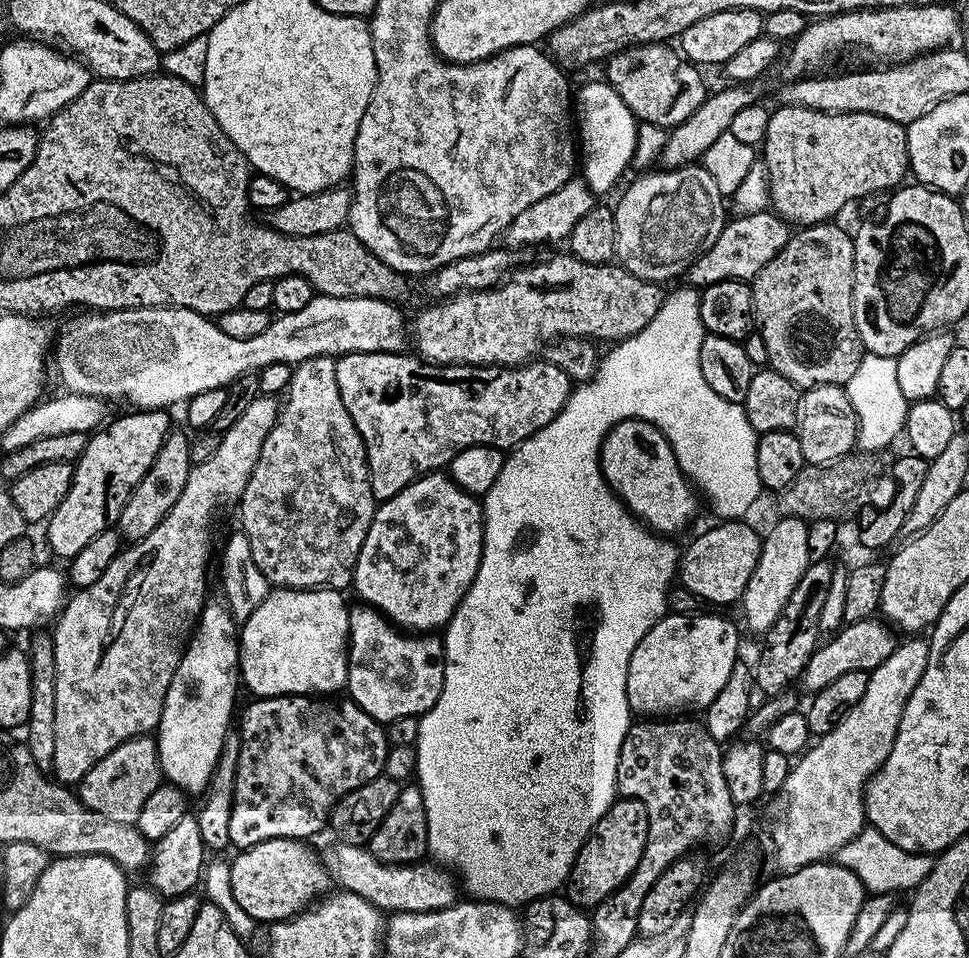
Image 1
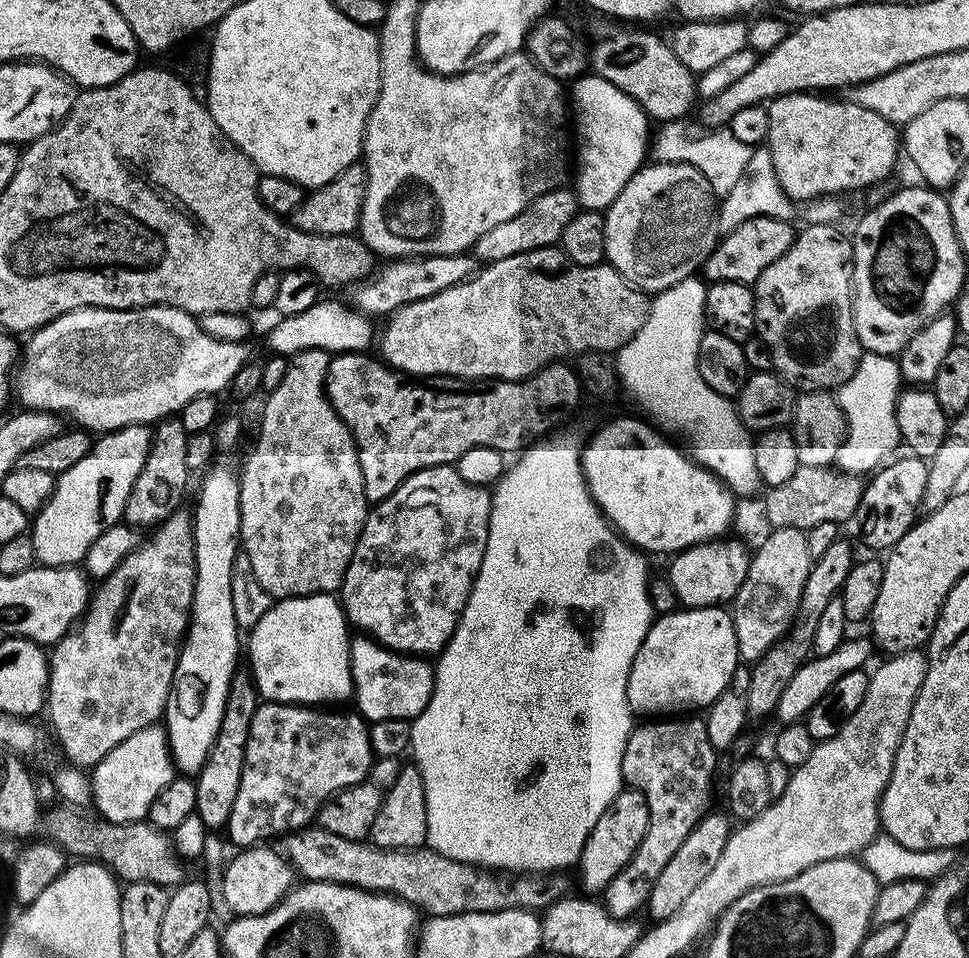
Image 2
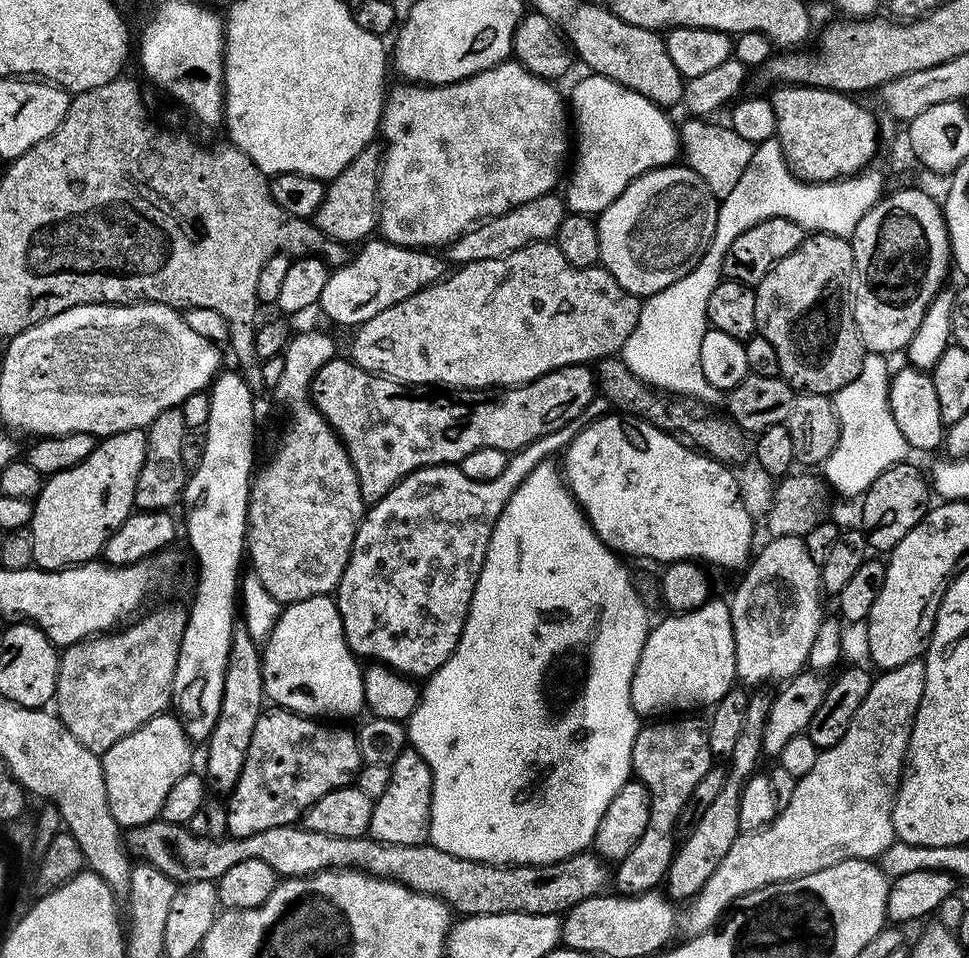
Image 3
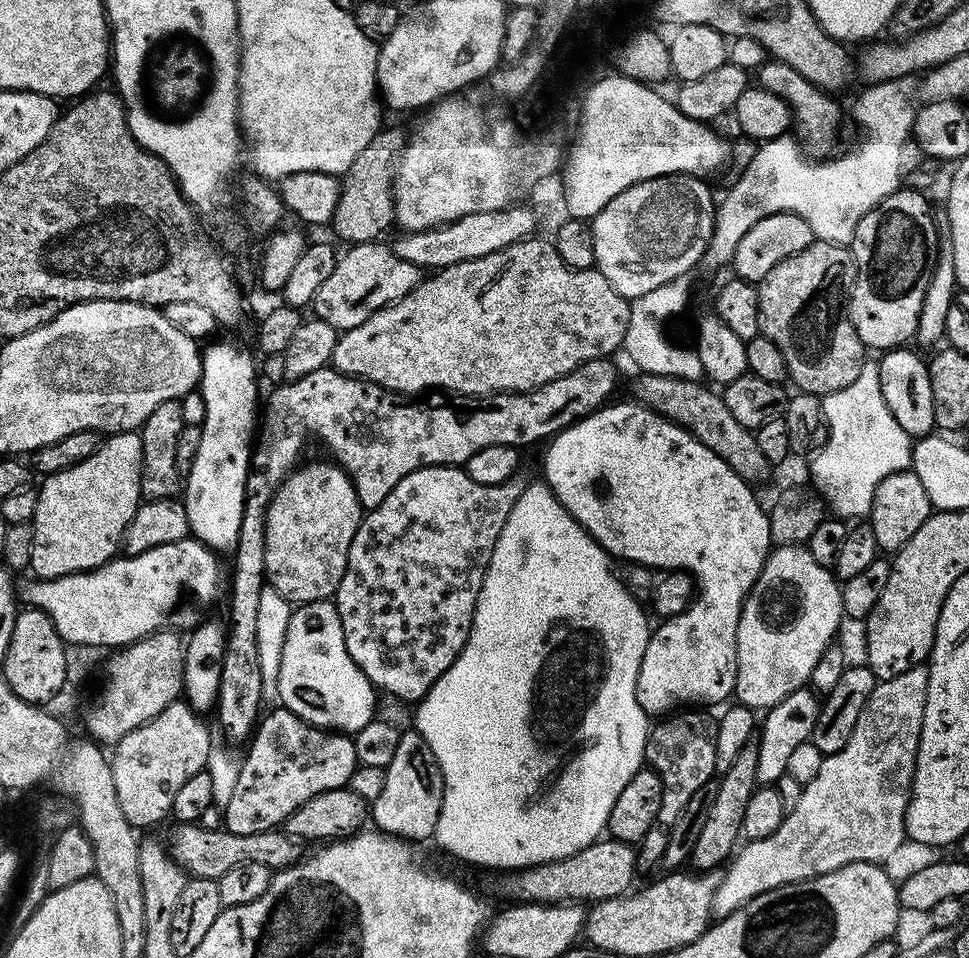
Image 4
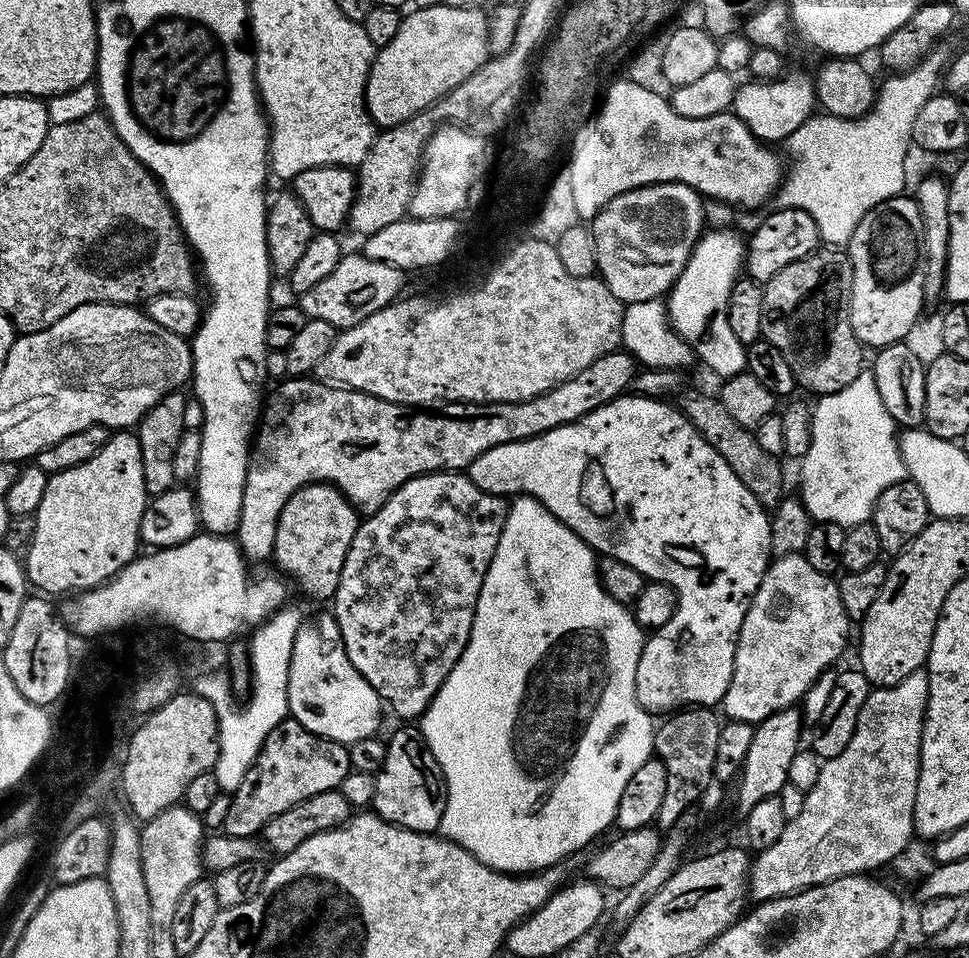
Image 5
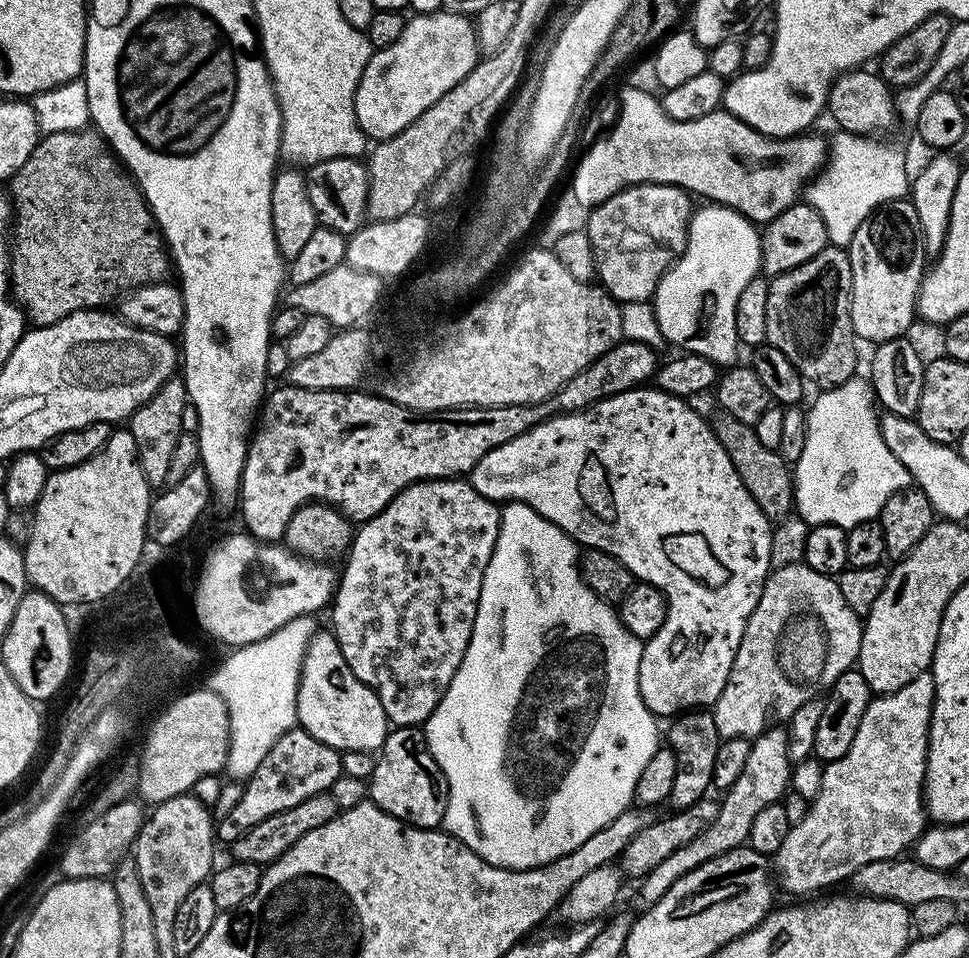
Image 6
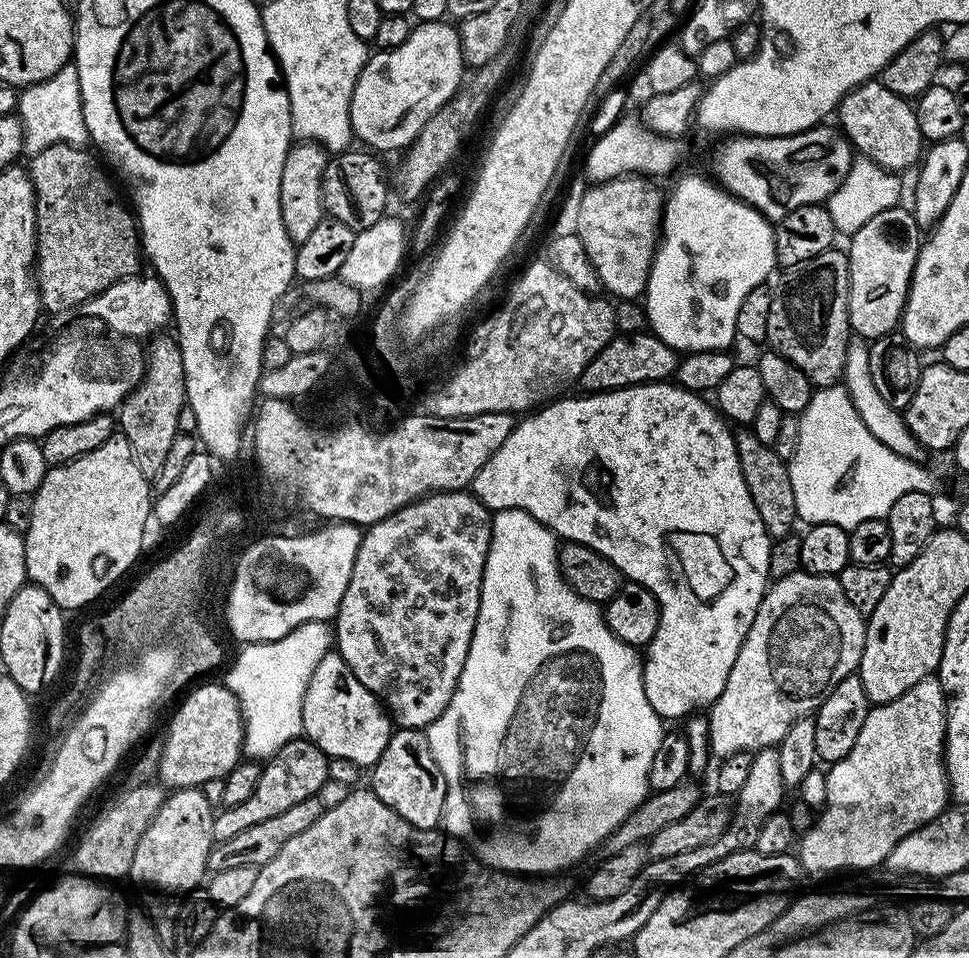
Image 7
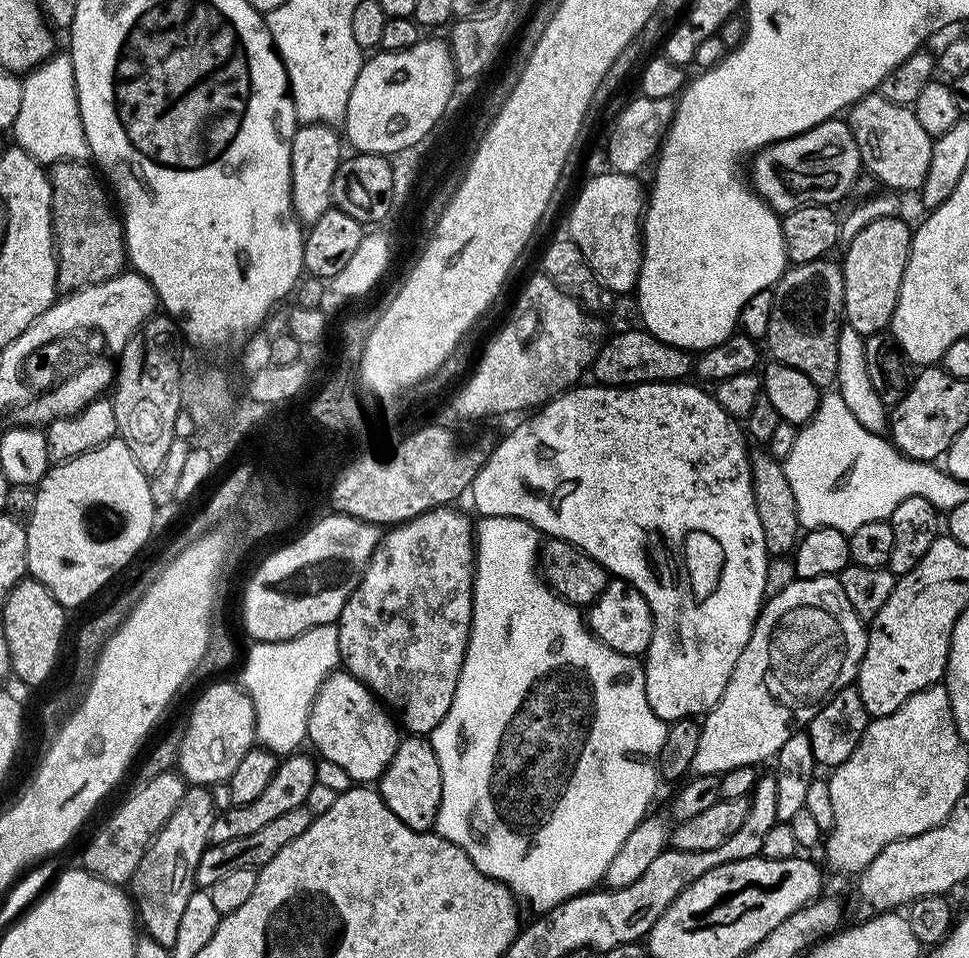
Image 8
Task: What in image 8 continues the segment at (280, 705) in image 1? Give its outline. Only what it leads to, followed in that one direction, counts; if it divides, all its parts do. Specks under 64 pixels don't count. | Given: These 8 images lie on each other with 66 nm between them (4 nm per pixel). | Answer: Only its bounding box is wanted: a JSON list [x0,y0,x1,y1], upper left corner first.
[209,754,316,844]

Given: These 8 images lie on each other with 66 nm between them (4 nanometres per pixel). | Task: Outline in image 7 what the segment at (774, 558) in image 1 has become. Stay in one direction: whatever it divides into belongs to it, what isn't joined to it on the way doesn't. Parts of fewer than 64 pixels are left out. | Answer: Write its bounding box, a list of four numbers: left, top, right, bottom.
[707,570,865,758]

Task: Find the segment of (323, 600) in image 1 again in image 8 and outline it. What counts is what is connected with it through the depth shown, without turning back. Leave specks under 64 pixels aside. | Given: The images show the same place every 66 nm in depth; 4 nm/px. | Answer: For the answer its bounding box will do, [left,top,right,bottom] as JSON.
[307,670,402,782]

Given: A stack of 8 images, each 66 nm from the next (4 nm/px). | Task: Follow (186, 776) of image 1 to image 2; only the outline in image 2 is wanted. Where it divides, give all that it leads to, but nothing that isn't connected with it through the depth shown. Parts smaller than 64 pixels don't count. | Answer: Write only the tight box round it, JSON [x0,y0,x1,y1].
[162,467,242,774]

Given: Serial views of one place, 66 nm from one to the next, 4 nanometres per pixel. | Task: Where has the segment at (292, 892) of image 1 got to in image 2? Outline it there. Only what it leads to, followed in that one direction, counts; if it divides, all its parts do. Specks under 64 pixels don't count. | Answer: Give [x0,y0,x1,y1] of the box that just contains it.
[220,846,298,916]

